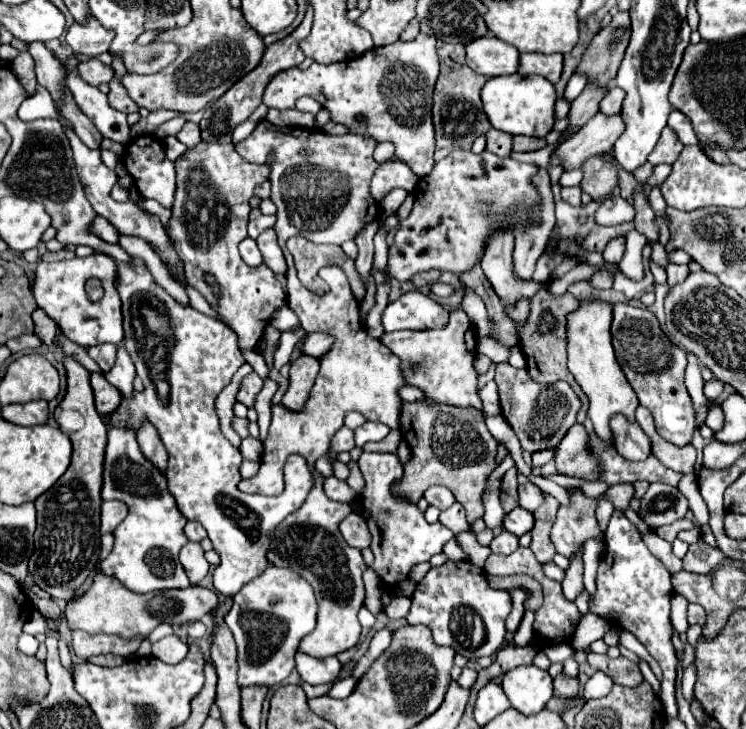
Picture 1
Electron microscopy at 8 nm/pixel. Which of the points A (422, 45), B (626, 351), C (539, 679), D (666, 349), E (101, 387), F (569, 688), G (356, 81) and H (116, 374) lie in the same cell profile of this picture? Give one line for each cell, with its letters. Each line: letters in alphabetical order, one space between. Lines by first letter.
A G
B D
C
E
F
H

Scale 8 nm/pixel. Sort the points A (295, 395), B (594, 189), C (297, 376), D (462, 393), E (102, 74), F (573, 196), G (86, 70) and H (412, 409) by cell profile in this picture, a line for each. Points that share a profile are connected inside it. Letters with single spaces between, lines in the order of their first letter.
A C
B
D
E G
F
H

